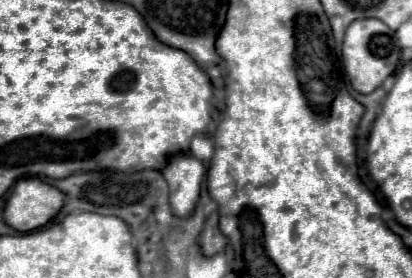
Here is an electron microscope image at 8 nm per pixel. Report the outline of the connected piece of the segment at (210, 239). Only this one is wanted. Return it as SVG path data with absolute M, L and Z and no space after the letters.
M212 212L200 234L200 246L204 256L214 256L226 248L226 236L218 228L218 212Z

